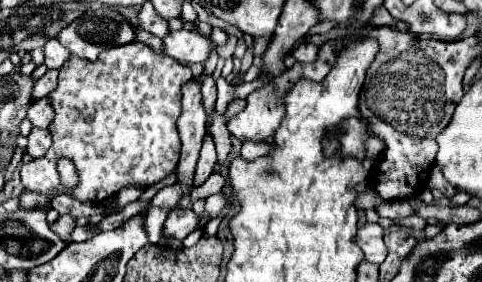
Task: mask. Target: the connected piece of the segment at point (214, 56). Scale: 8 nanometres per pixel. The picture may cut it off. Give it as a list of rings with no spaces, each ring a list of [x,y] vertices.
[[[210,35],[204,36],[210,43],[212,43],[212,51],[210,53],[210,57],[205,61],[204,64],[204,73],[210,75],[216,68],[218,62],[218,54],[217,54],[217,45],[213,42]]]

